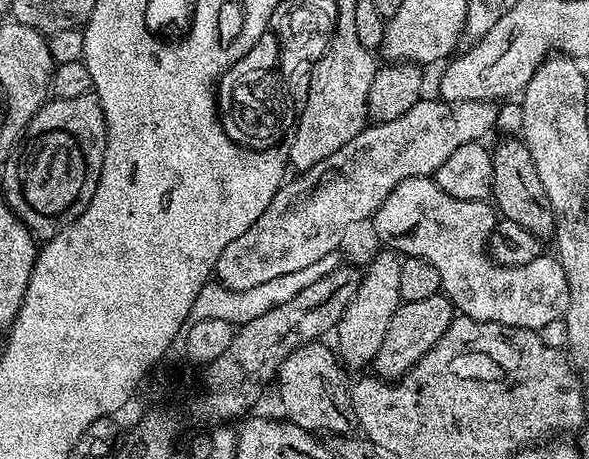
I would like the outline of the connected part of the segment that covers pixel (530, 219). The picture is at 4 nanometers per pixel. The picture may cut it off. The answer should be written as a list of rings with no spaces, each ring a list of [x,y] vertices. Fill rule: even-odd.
[[[518,137],[499,138],[498,144],[492,147],[492,203],[505,218],[524,225],[528,233],[539,237],[550,237],[554,233],[554,214],[552,201],[548,201],[548,192],[540,182],[540,173],[532,161],[532,153],[525,142]]]

